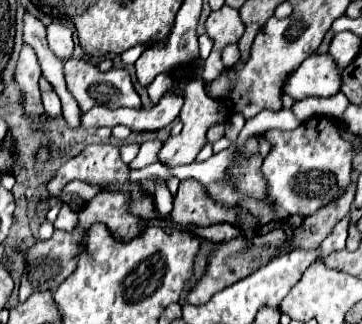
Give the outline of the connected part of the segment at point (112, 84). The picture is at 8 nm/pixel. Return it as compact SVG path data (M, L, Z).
M69 58L65 62L65 82L67 82L67 90L77 100L81 112L91 110L95 104L103 104L103 106L109 106L109 108L123 108L123 106L125 108L135 108L135 110L141 108L141 98L135 92L133 80L131 80L131 76L125 68L113 68L109 72L101 72L85 60Z

